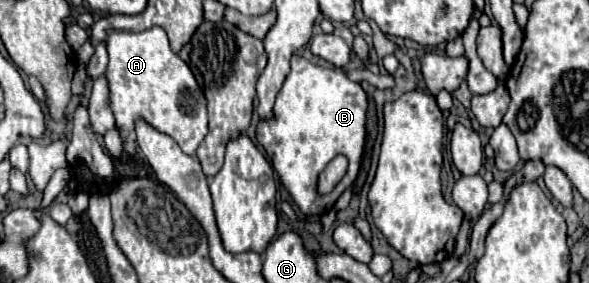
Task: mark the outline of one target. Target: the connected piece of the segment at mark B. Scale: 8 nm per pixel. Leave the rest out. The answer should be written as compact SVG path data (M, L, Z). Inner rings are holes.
M301 55L291 57L291 71L277 95L273 117L261 119L257 125L257 141L271 159L281 183L289 189L295 205L305 215L319 215L323 209L333 207L339 195L353 185L365 145L365 115L367 95L343 69L319 67ZM337 155L349 159L347 175L329 195L319 197L317 175Z

